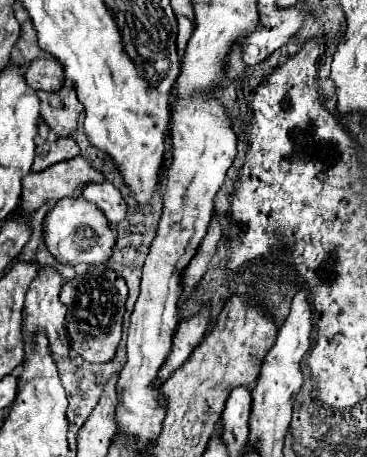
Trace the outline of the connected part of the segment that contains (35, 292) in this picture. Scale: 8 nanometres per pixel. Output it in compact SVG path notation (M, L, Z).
M41 268L37 278L31 282L25 298L25 322L23 328L33 334L33 338L39 332L45 332L49 338L49 350L55 358L71 358L71 344L67 338L67 328L65 328L65 316L67 316L67 306L59 300L61 292L61 274L55 272L53 268Z

